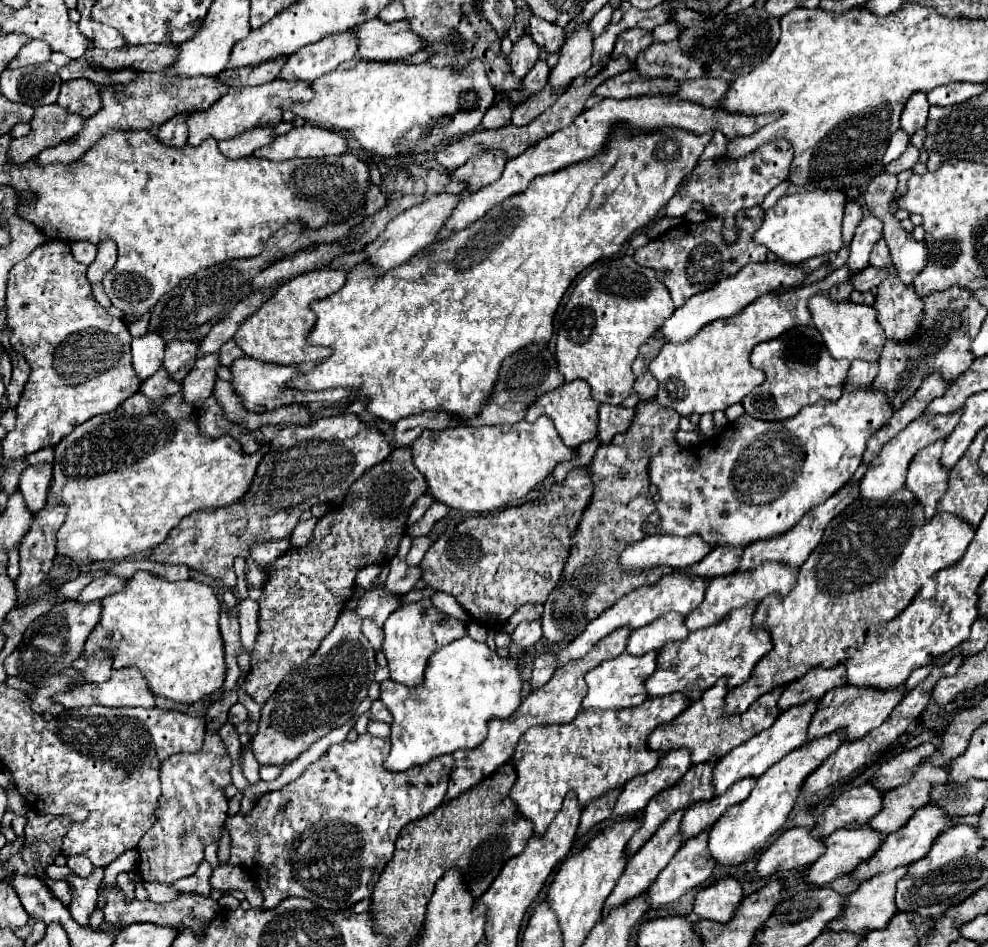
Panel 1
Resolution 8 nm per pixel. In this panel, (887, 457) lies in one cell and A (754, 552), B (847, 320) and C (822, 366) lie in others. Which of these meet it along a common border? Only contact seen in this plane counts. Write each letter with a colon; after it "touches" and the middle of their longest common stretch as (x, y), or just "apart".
A: touches (859, 488)
B: apart
C: apart

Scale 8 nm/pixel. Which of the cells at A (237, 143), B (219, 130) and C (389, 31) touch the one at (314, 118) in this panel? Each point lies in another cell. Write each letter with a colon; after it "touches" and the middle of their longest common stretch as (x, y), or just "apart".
A: apart
B: touches (312, 97)
C: touches (377, 60)

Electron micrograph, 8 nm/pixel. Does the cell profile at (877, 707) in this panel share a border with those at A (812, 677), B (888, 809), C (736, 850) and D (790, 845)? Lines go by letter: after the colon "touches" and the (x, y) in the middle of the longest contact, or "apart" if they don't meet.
A: touches (831, 689)
B: apart
C: touches (830, 734)
D: apart

